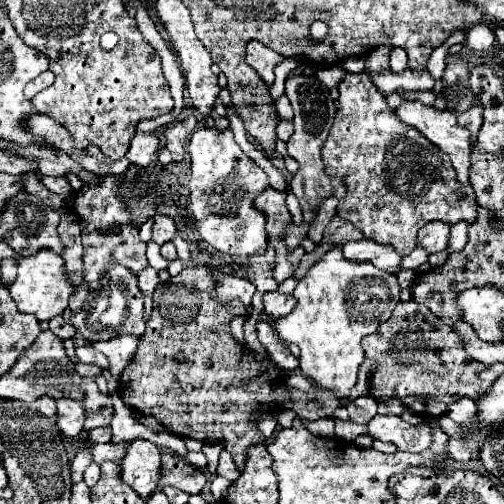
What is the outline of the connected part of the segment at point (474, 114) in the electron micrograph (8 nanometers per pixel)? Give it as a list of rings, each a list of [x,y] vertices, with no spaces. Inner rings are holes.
[[[473,99],[473,107],[471,107],[467,113],[459,115],[457,119],[459,119],[459,125],[461,125],[461,127],[465,127],[465,129],[471,131],[471,147],[475,147],[475,135],[477,135],[483,123],[483,113],[481,113],[479,101]]]

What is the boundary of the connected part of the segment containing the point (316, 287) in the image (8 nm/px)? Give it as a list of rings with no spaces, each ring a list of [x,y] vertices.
[[[333,245],[309,271],[307,275],[297,283],[293,297],[297,299],[295,309],[273,321],[273,329],[277,331],[279,339],[283,341],[293,341],[301,349],[301,371],[305,377],[311,377],[315,383],[319,383],[325,389],[333,389],[337,397],[345,399],[349,397],[351,389],[357,383],[359,375],[359,365],[365,361],[363,349],[361,349],[361,339],[369,333],[373,333],[379,323],[387,321],[399,303],[399,283],[393,273],[383,273],[377,269],[373,263],[359,263],[359,261],[349,261],[343,257],[343,251],[339,245]]]

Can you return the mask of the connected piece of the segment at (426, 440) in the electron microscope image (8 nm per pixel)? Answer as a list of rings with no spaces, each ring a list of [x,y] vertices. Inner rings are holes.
[[[375,415],[367,423],[367,433],[373,439],[391,441],[397,445],[397,449],[409,453],[423,453],[423,449],[431,445],[431,425],[427,421],[409,425],[395,415]]]

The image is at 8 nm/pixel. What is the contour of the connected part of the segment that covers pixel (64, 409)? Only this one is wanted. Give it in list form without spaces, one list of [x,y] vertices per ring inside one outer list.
[[[57,399],[57,427],[65,437],[77,437],[83,431],[83,405],[71,399]]]

